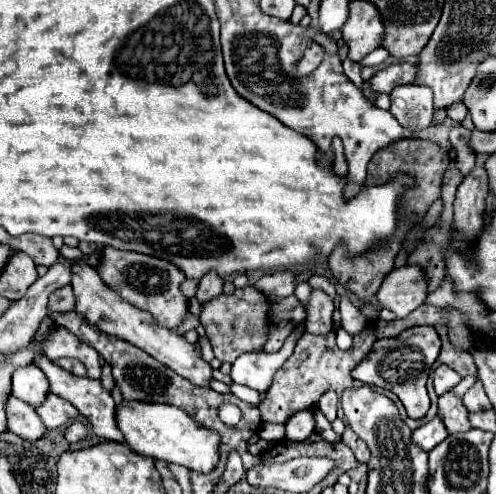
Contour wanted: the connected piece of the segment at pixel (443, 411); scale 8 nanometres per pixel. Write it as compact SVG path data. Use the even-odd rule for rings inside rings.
M447 392L439 396L439 418L443 420L445 428L449 434L457 434L461 430L469 430L469 420L467 420L467 410L453 392Z

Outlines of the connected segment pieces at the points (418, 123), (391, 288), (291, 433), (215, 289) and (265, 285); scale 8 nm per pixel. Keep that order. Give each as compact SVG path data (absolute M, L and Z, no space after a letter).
M419 84L395 86L389 112L407 128L423 130L433 118L433 90Z
M417 266L393 268L377 290L379 306L395 312L397 318L405 318L421 306L425 296L425 278L421 278L421 270L417 270Z
M299 410L297 414L293 414L287 424L285 424L285 438L293 440L293 442L303 442L307 440L315 430L315 422L309 410Z
M207 274L199 282L199 288L197 288L197 296L195 298L199 300L199 304L209 302L211 298L215 298L215 296L221 294L221 288L223 288L223 280L217 278L217 274Z
M273 272L273 274L265 274L257 280L255 288L267 296L275 296L275 298L283 298L283 296L291 296L295 290L295 274L293 272Z

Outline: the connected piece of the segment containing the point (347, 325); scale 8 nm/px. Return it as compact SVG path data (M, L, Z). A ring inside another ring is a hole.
M341 298L339 302L339 312L341 312L341 326L349 332L349 334L361 334L367 326L367 318L347 300L347 298Z

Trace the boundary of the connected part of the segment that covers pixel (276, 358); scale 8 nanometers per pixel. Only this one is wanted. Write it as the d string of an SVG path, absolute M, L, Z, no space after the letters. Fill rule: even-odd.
M305 322L289 334L289 338L285 340L285 344L279 352L273 352L273 354L245 352L245 354L241 354L231 366L233 382L245 384L263 394L269 388L269 382L273 380L275 370L283 366L283 362L289 358L289 354L293 354L293 348L303 332L305 332Z

